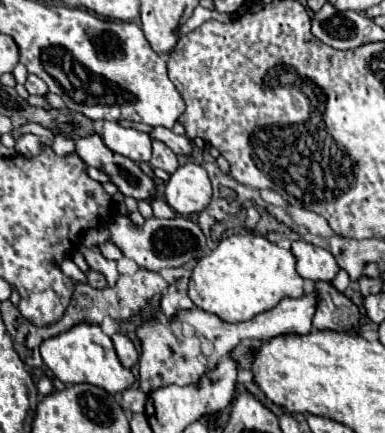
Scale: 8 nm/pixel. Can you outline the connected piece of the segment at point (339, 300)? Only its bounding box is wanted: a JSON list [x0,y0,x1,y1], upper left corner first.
[313,282,359,332]

